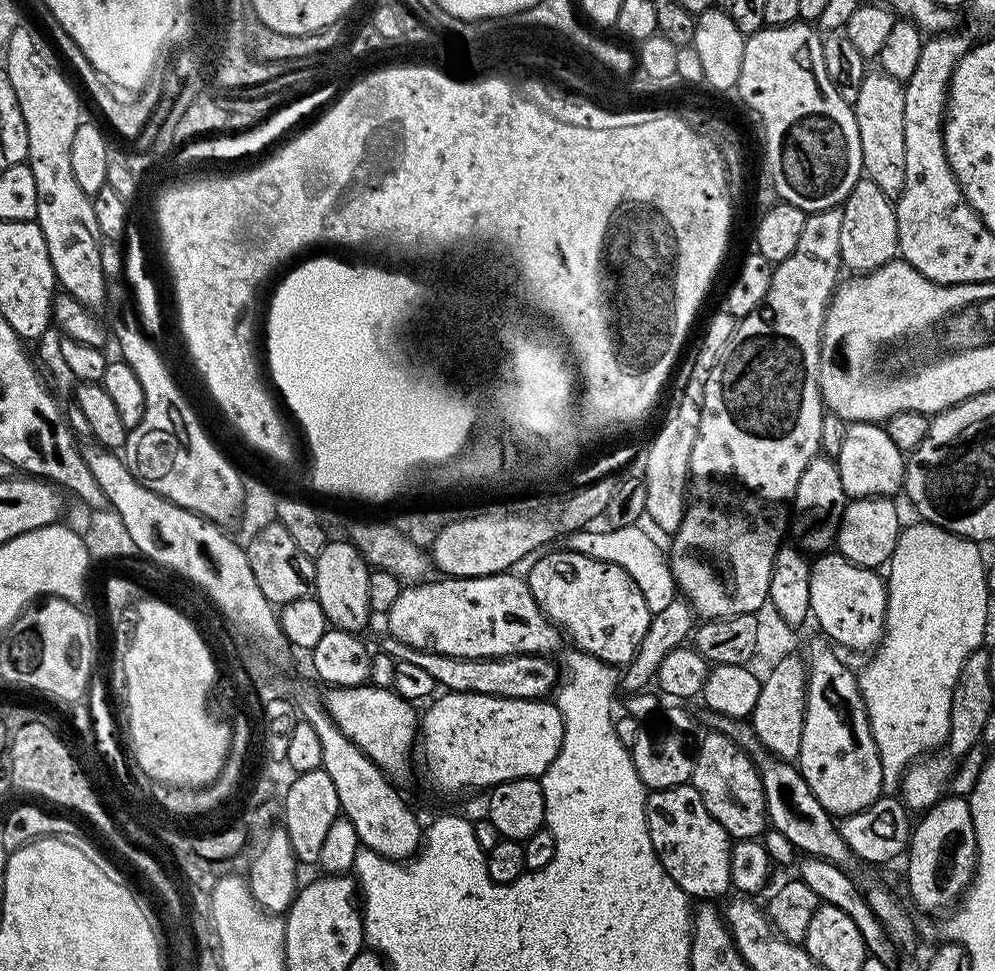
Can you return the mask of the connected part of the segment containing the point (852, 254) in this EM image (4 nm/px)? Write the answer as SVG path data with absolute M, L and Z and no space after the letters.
M862 178L850 190L840 208L842 214L842 234L838 238L840 263L849 273L863 274L878 270L884 264L897 259L900 243L898 242L898 222L893 201L874 182Z

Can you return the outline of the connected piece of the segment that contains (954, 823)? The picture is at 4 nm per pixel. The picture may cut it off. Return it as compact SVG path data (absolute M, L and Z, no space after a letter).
M945 795L943 800L939 800L915 821L912 839L906 849L907 860L908 890L913 902L922 911L943 913L959 901L976 873L974 822L963 795Z

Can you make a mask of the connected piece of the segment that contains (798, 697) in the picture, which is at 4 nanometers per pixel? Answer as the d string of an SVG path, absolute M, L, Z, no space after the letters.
M792 653L775 667L773 673L766 681L761 683L758 702L750 717L752 728L761 744L771 752L771 755L779 756L781 759L794 760L799 757L801 750L802 726L804 725L805 700L808 697L807 688L807 665L799 657L799 653Z

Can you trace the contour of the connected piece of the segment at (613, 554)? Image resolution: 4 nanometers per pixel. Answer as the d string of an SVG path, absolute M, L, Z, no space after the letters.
M628 522L626 526L604 532L596 532L594 528L576 529L573 532L565 533L561 542L560 546L563 551L586 554L595 560L610 562L612 565L618 565L626 570L642 590L652 614L666 610L671 602L677 599L676 580L673 578L671 563L665 549L657 546L633 523Z

